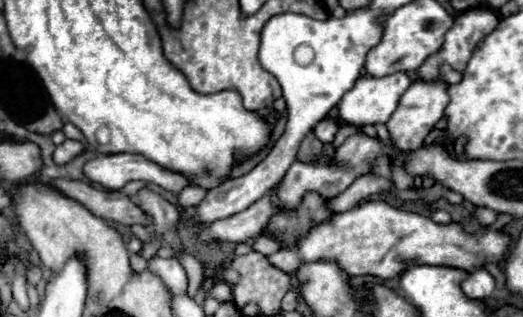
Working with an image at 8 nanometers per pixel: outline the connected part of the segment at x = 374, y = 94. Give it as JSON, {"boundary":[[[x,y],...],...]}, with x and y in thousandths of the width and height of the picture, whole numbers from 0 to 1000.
{"boundary":[[[753,230],[753,237],[738,237],[738,243],[688,243],[681,256],[681,268],[673,274],[673,287],[665,287],[665,300],[658,300],[658,312],[646,331],[646,369],[650,382],[677,394],[677,401],[696,401],[696,394],[723,394],[723,388],[738,388],[746,375],[746,363],[753,356],[753,344],[761,338],[761,312],[765,300],[784,274],[784,237],[780,230]]]}

